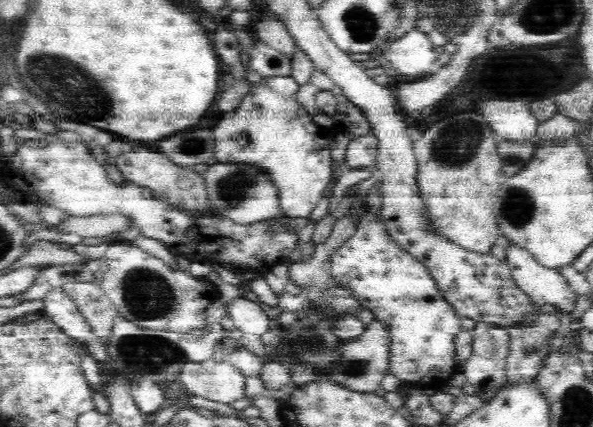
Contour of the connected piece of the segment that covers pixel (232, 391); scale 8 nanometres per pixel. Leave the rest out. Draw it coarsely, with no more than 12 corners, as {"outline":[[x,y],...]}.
{"outline":[[230,361],[185,363],[192,393],[230,405],[245,397],[247,376]]}

